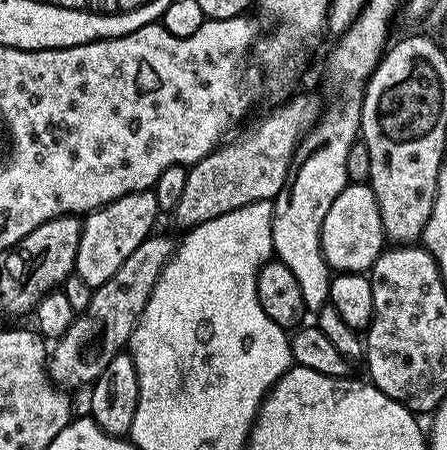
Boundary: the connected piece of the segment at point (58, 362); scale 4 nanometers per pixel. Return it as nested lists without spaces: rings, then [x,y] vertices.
[[[152,233],[150,238],[137,244],[137,248],[133,248],[131,255],[125,259],[125,264],[121,264],[121,268],[117,268],[105,284],[92,289],[89,306],[76,313],[73,324],[69,324],[69,332],[54,339],[49,350],[47,373],[56,386],[90,387],[105,371],[111,358],[130,343],[137,320],[141,312],[145,312],[145,304],[177,245],[176,239],[159,233]]]

